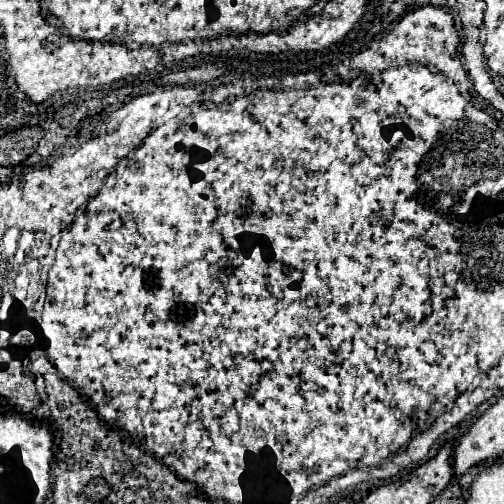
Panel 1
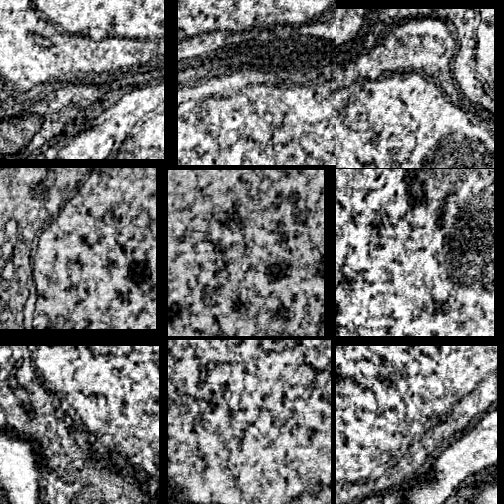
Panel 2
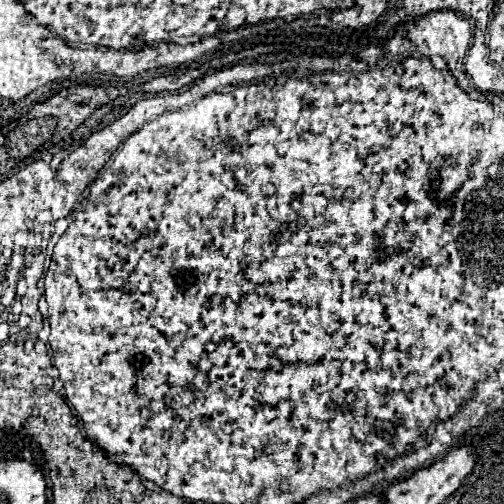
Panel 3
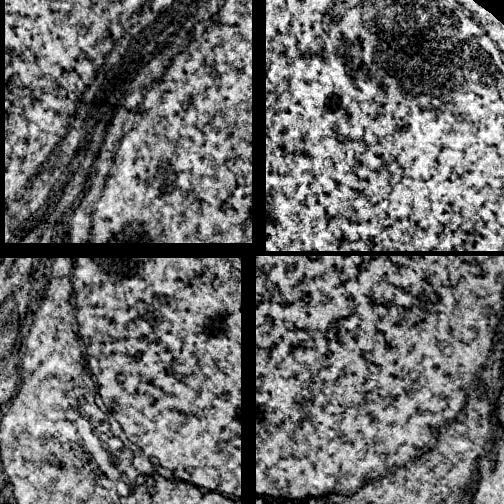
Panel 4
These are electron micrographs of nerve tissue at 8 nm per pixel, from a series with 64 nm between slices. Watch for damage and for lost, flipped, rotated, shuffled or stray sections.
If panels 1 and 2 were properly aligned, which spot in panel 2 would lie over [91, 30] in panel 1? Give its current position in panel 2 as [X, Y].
[87, 20]

